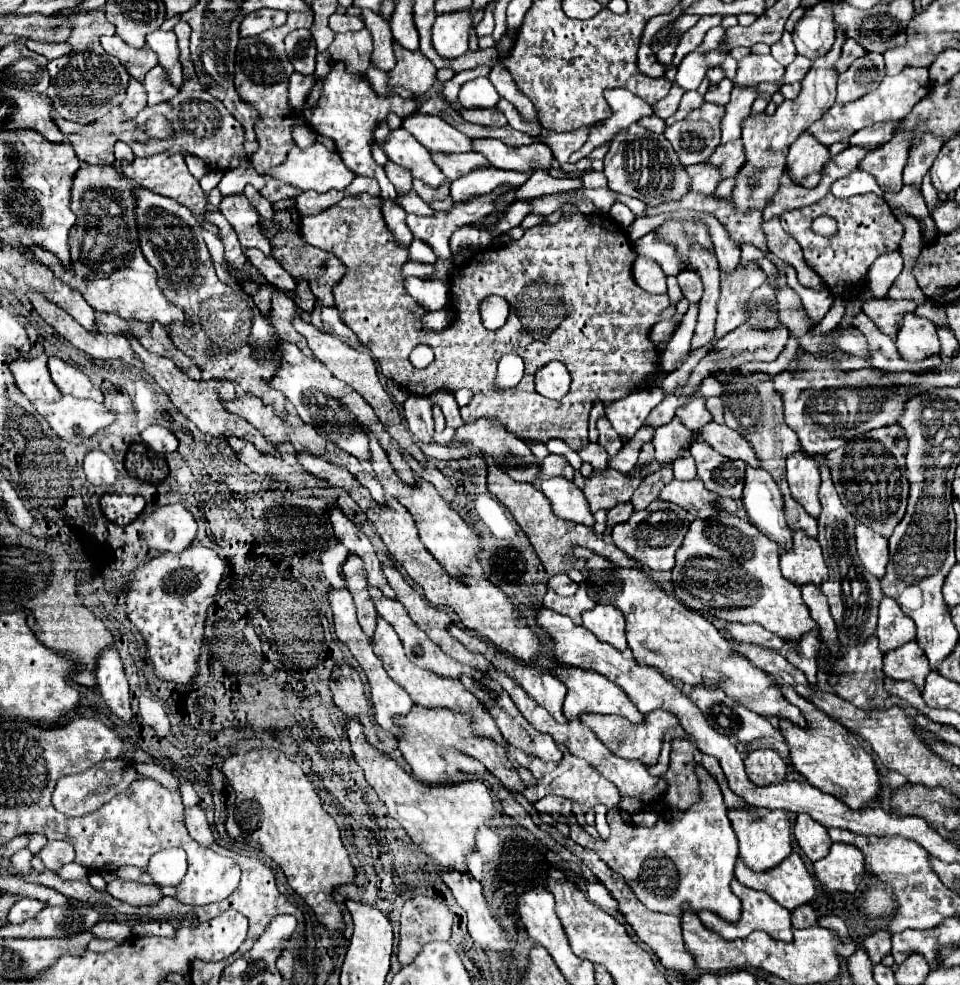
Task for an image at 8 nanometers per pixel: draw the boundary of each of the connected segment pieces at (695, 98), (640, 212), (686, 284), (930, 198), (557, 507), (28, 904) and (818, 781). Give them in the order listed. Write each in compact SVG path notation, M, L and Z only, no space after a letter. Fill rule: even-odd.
M686 92L686 94L682 96L682 102L680 102L676 114L673 114L665 120L666 126L671 126L676 124L676 122L680 122L684 116L688 116L688 112L700 108L702 102L704 102L704 96L702 96L702 94L698 94L698 92Z
M622 196L622 200L620 200L622 204L626 204L638 218L642 218L642 216L648 216L648 214L644 214L646 212L646 204L642 204L640 200L636 200L636 198L628 198L628 196Z
M684 270L678 274L678 282L680 282L680 288L682 288L682 294L684 298L690 302L690 304L698 304L700 298L702 298L702 282L700 282L700 276L692 270Z
M926 174L926 176L924 176L924 182L922 182L922 194L924 194L926 204L928 204L930 208L934 208L934 206L940 202L940 200L938 200L938 192L936 192L936 188L932 186L930 174Z
M546 478L542 480L540 490L552 502L552 510L556 516L580 522L590 528L594 526L594 516L586 504L586 498L574 482L566 478Z
M22 898L22 900L18 900L18 902L10 908L8 922L10 922L10 924L22 924L22 922L34 918L42 908L44 908L44 906L42 906L38 900L34 900L34 898Z
M782 686L780 688L784 698L798 706L802 716L806 718L806 728L792 724L786 718L778 720L778 730L782 732L788 748L790 748L790 760L792 766L810 782L814 788L832 794L834 798L842 800L850 808L864 808L872 804L878 798L880 792L880 782L878 782L878 772L872 762L872 756L858 744L854 734L846 730L842 724L826 716L822 710L818 710L810 700L804 700L798 696L792 688Z

